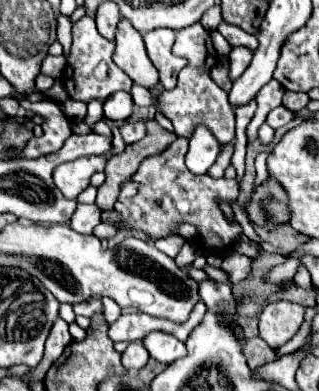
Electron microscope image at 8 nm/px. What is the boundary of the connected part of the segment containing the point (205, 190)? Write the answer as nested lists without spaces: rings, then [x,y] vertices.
[[[177,138],[165,152],[145,158],[133,178],[123,184],[121,194],[115,202],[115,210],[123,216],[129,230],[141,230],[149,234],[151,240],[169,236],[179,222],[189,222],[199,228],[197,240],[205,250],[225,254],[243,230],[237,222],[227,222],[225,214],[217,204],[217,198],[223,198],[227,202],[235,200],[239,194],[239,184],[237,180],[211,178],[209,174],[191,174],[185,166],[185,154],[187,140]]]

